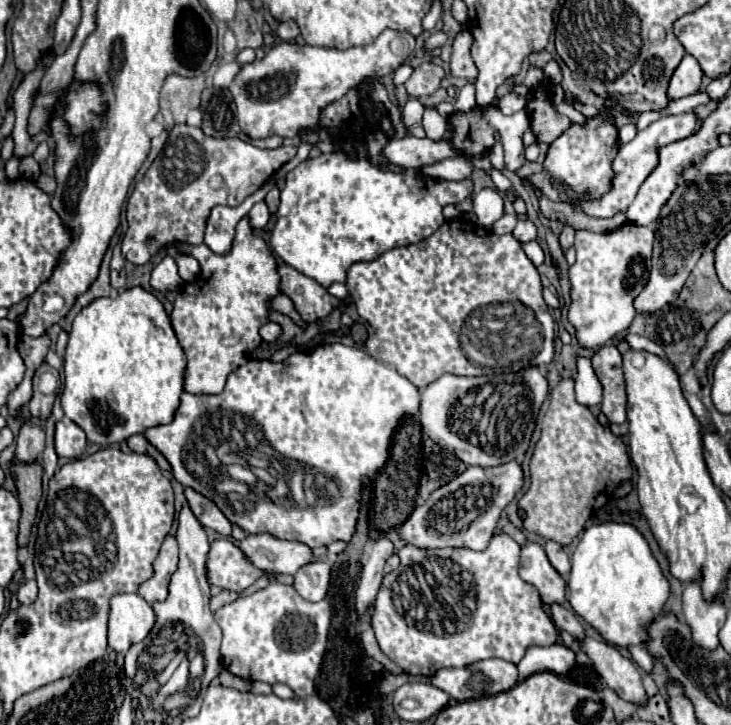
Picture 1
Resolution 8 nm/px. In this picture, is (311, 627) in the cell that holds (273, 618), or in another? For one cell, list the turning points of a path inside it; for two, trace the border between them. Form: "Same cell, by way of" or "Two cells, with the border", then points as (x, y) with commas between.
Same cell, by way of (292, 630)

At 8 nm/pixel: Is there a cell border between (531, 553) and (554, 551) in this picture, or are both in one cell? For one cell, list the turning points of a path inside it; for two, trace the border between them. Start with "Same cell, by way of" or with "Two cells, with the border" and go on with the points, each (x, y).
Two cells, with the border (543, 547), (552, 567), (566, 579)

